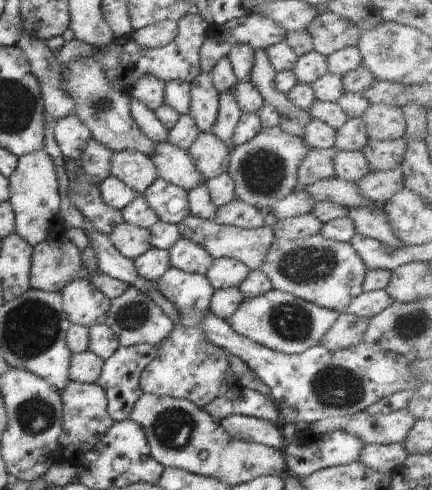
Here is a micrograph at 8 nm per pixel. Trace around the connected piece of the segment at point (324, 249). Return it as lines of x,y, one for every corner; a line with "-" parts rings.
319,233
293,241
275,237
259,271
270,278
273,289
341,314
364,291
368,268
350,242
327,240

